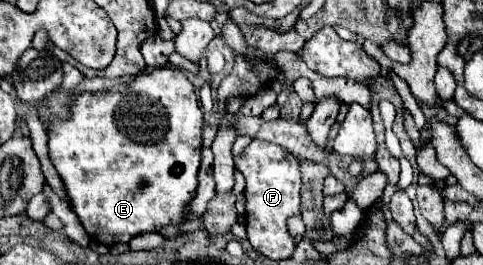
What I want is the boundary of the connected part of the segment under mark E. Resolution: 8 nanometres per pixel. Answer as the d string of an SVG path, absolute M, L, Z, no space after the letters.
M162 67L162 69L154 69L150 73L138 75L130 85L126 85L126 91L98 91L98 93L88 93L86 91L86 93L80 93L74 99L74 105L70 107L68 121L64 121L62 125L52 125L48 129L48 149L50 149L50 159L56 167L56 171L60 173L64 189L68 193L70 209L78 215L78 219L80 219L82 227L86 229L86 233L96 243L102 243L102 245L110 247L110 245L116 245L116 243L128 243L132 237L148 233L148 231L158 231L160 227L186 223L190 219L190 213L188 213L190 201L196 197L196 189L198 189L202 127L204 127L202 109L198 107L192 83L186 79L186 75L182 71L176 71L176 69L170 69L170 67Z

